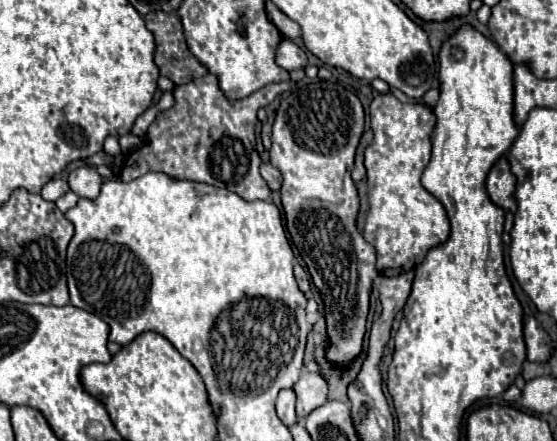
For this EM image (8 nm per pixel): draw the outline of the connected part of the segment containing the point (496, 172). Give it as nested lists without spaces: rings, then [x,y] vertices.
[[[503,155],[489,171],[486,179],[485,188],[491,201],[499,205],[505,211],[515,211],[517,203],[513,199],[515,191],[515,175],[511,175],[507,157]]]

